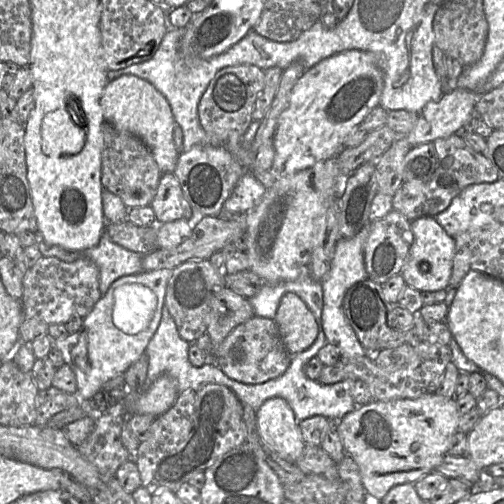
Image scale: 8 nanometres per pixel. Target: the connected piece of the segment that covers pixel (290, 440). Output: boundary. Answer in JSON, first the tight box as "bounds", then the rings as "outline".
{"bounds":[256,397,307,464],"outline":[[[280,397],[267,399],[256,412],[257,430],[263,442],[293,464],[307,445],[299,422],[288,402]]]}

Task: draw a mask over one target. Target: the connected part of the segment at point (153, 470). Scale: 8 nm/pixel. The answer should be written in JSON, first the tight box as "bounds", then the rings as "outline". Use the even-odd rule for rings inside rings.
{"bounds":[135,384,246,495],"outline":[[[205,384],[179,394],[175,404],[163,415],[156,417],[148,439],[139,445],[135,463],[141,477],[141,487],[151,495],[164,491],[175,492],[191,477],[212,466],[221,456],[246,441],[246,427],[243,421],[243,405],[235,393],[226,386]]]}

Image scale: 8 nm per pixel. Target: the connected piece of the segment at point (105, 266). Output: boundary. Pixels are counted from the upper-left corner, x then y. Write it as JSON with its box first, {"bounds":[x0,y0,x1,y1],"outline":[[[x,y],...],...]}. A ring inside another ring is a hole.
{"bounds":[38,234,144,296],"outline":[[[104,234],[95,247],[85,250],[67,250],[60,246],[49,245],[41,239],[38,241],[38,247],[44,257],[57,257],[64,262],[78,259],[93,261],[99,270],[99,289],[102,296],[107,293],[115,280],[143,271],[144,255],[112,242]]]}

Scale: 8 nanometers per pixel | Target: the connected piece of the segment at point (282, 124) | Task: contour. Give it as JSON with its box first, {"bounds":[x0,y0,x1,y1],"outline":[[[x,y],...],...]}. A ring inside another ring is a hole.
{"bounds":[270,49,383,179],"outline":[[[356,49],[332,55],[306,69],[291,91],[288,106],[280,115],[273,136],[275,157],[270,171],[276,179],[277,176],[296,173],[312,167],[321,160],[336,156],[345,137],[360,125],[371,109],[379,106],[383,86],[383,73],[374,57]]]}

